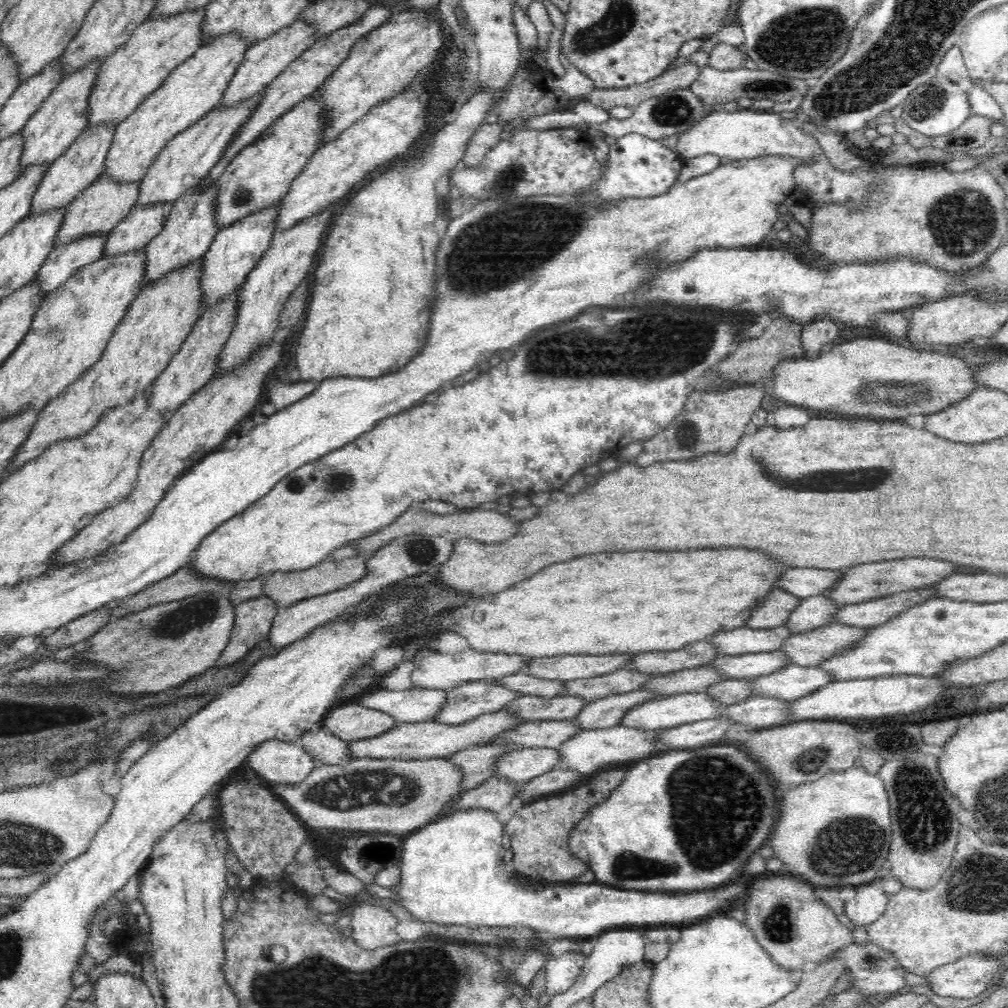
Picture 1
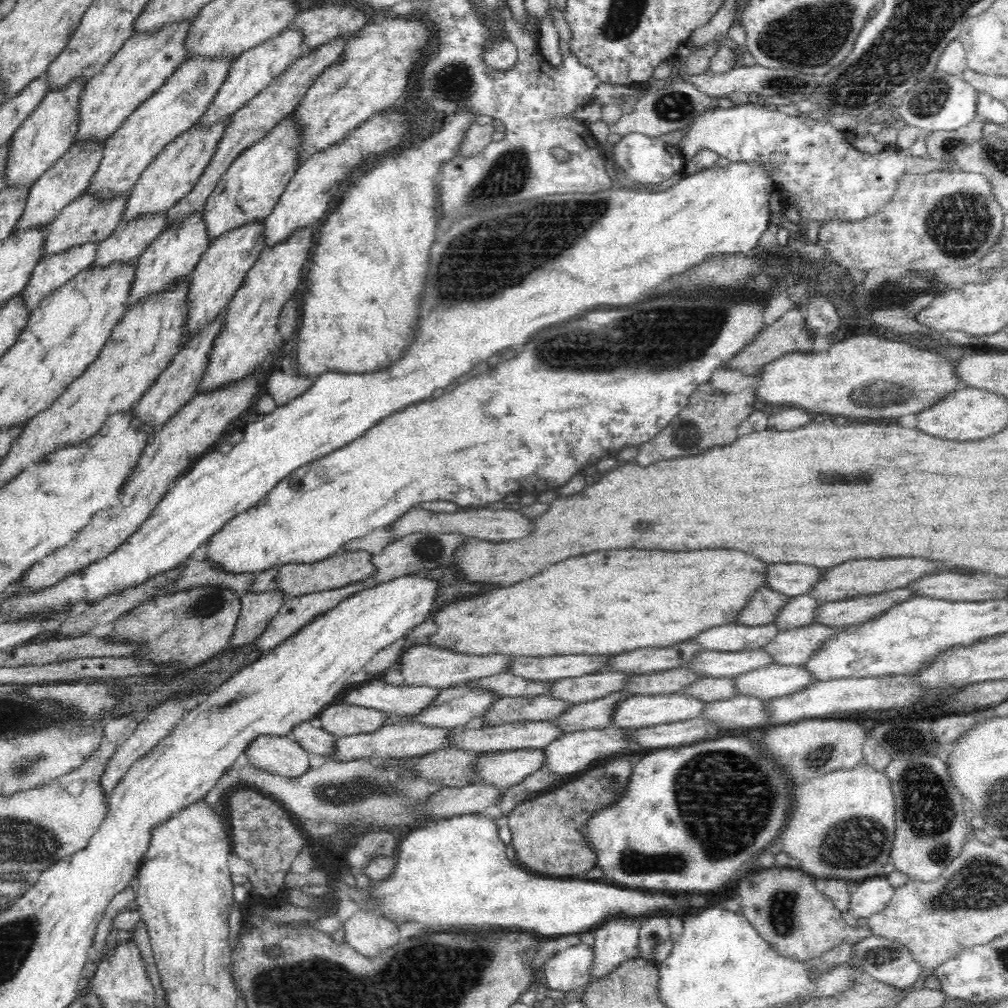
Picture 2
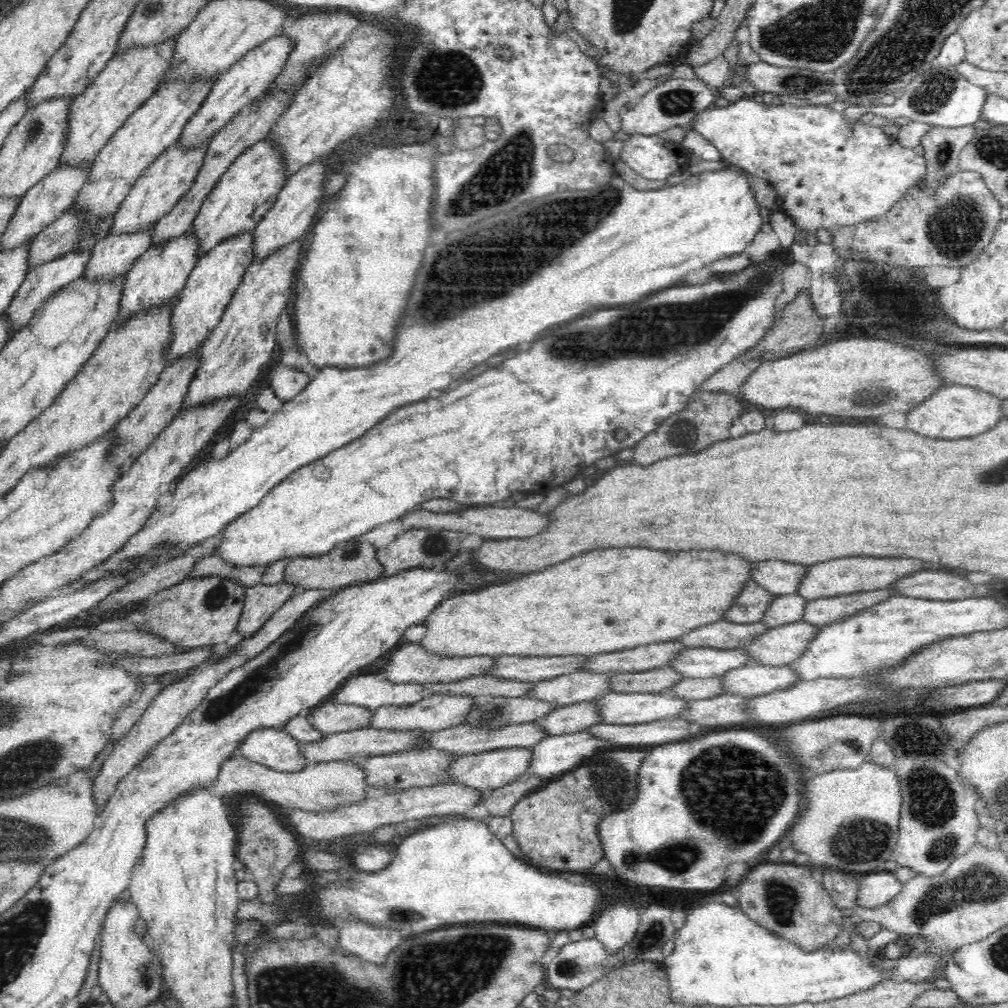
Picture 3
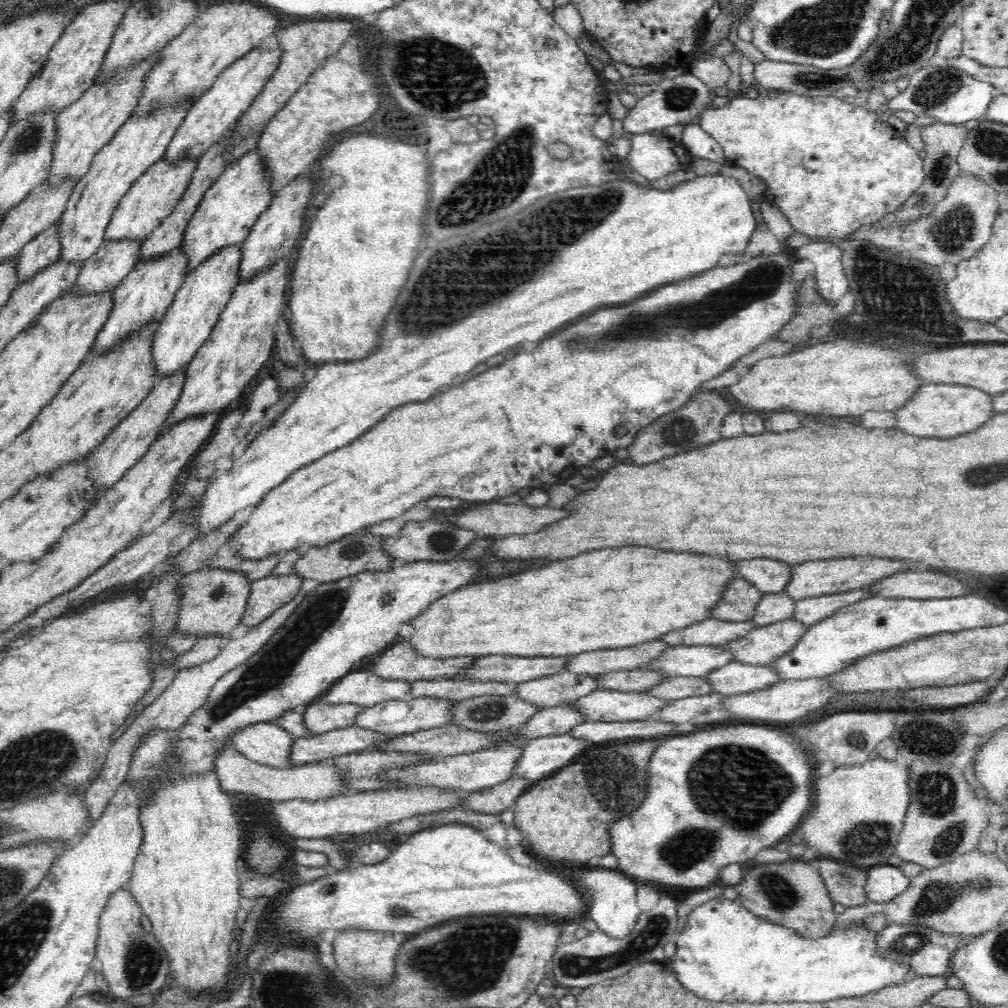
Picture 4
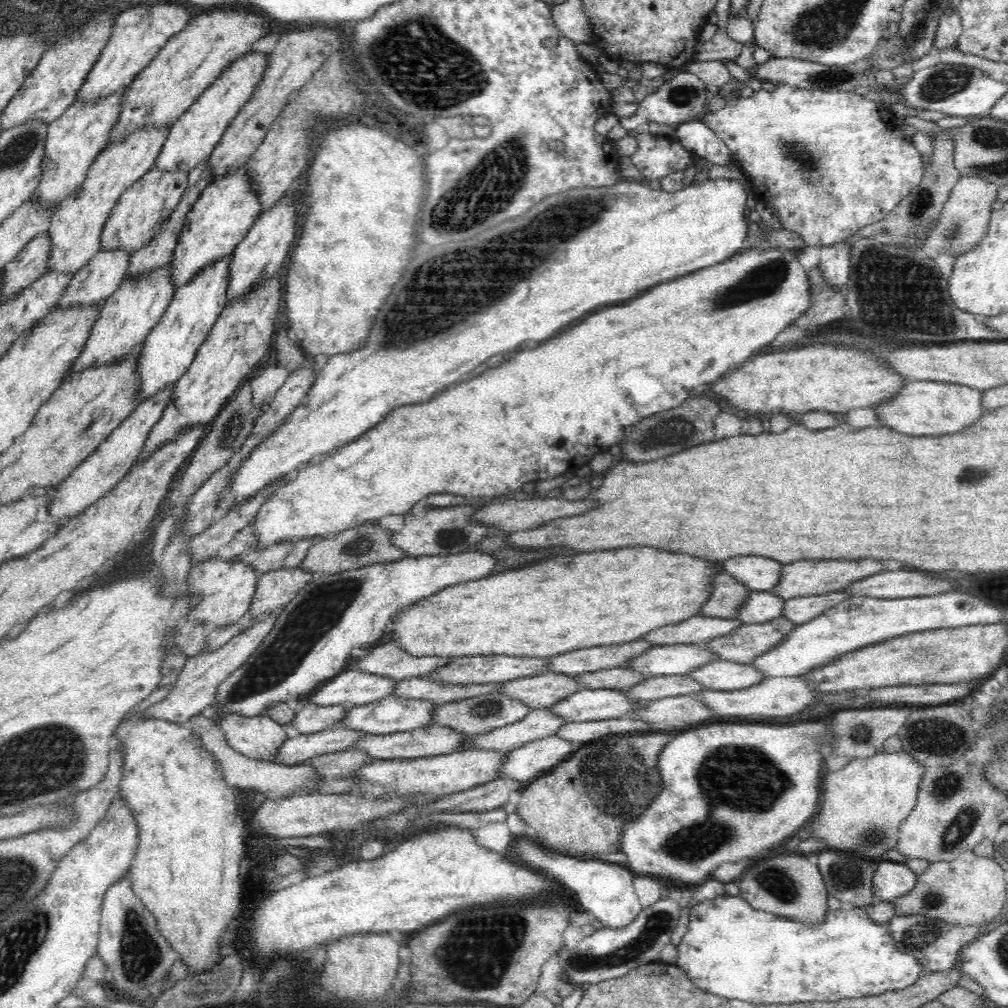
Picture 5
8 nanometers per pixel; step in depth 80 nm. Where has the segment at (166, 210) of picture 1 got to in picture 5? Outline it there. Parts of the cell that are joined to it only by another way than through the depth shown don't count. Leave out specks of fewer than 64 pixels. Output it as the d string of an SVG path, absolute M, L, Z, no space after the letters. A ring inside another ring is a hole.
M101 250L76 272L57 302L60 310L94 306L112 296L124 281L132 252Z

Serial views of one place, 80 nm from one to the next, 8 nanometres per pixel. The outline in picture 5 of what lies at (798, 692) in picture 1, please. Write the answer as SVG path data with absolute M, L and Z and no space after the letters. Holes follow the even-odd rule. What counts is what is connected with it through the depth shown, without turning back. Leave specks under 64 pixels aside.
M716 659L692 670L687 676L710 690L742 690L762 682L766 675L750 664Z

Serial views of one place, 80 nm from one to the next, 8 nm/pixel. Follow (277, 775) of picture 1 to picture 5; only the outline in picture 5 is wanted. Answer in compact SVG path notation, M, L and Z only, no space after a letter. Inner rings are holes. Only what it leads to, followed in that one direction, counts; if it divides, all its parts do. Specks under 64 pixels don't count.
M232 714L232 716L226 716L224 720L220 720L218 726L223 730L226 742L251 759L276 762L276 756L280 752L279 746L284 746L288 740L283 726L270 718L269 715L258 718L239 718L239 716Z

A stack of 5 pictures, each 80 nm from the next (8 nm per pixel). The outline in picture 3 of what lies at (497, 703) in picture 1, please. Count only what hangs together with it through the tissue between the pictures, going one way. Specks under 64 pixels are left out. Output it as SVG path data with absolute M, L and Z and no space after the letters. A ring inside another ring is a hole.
M434 694L424 697L420 702L408 706L386 705L373 709L369 720L370 728L387 728L388 730L424 730L439 731L464 723L470 709L478 703L478 698L461 694Z

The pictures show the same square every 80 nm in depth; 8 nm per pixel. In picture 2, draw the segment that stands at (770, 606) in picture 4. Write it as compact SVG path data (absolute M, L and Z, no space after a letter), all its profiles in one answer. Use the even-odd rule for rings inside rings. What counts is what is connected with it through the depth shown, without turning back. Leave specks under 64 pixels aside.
M808 594L791 597L784 610L777 612L773 623L782 630L809 626L816 623L817 608L821 607L822 603L824 601L818 601L816 597Z

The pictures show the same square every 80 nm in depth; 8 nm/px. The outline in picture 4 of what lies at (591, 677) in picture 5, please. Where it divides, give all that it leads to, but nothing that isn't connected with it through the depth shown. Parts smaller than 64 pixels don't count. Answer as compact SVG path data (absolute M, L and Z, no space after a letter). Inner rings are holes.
M644 668L636 670L620 670L598 675L598 690L619 690L620 692L643 691L657 685L668 675L662 675Z

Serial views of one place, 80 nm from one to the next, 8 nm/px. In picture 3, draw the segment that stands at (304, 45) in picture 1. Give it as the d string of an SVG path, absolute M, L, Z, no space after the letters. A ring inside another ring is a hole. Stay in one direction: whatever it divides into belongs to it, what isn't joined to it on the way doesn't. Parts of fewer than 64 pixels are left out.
M280 34L258 45L258 48L250 50L240 61L236 61L232 67L221 73L212 92L200 110L186 124L176 143L191 147L205 143L214 134L220 132L242 108L250 105L256 97L262 96L271 86L292 50L294 50L293 40Z

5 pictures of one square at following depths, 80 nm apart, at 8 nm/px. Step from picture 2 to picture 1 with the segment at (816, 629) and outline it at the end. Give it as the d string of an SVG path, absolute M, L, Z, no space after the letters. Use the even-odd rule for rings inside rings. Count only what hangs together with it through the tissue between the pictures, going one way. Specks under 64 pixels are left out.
M836 622L818 630L792 633L778 649L791 664L814 667L822 659L853 647L867 633L865 630Z

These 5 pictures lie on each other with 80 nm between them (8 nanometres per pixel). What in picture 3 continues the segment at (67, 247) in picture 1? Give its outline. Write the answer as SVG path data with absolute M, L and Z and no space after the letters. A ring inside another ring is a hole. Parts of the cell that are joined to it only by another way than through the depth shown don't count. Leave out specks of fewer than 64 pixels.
M92 248L88 250L82 250L82 252L71 251L46 264L40 264L40 266L33 266L32 270L29 270L29 274L25 276L24 282L17 290L17 294L14 295L12 302L5 310L5 316L9 320L9 326L14 333L22 330L28 321L34 316L34 313L48 298L57 293L63 286L70 284L71 281L76 278L82 277L92 254Z

